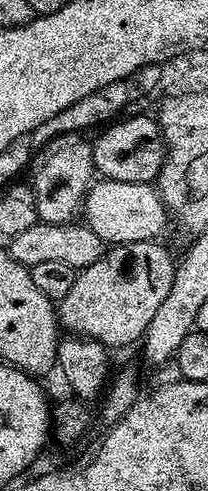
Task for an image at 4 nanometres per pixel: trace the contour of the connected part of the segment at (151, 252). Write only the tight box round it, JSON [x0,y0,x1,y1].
[58,239,177,347]

